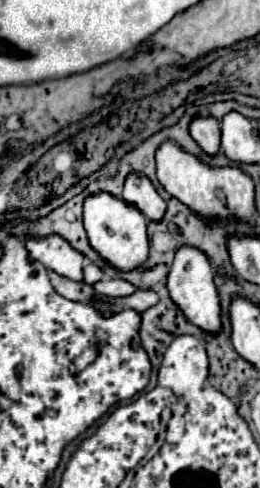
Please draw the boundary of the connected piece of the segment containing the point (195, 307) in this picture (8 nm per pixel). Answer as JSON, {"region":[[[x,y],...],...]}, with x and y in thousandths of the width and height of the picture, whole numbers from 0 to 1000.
{"region":[[[700,506],[677,518],[677,531],[654,547],[646,572],[638,572],[638,588],[654,596],[654,613],[677,621],[677,629],[708,641],[708,650],[769,670],[785,682],[808,686],[838,686],[854,674],[854,654],[846,654],[846,609],[823,584],[823,564],[815,564],[815,547],[800,527],[746,510],[746,506]]]}

